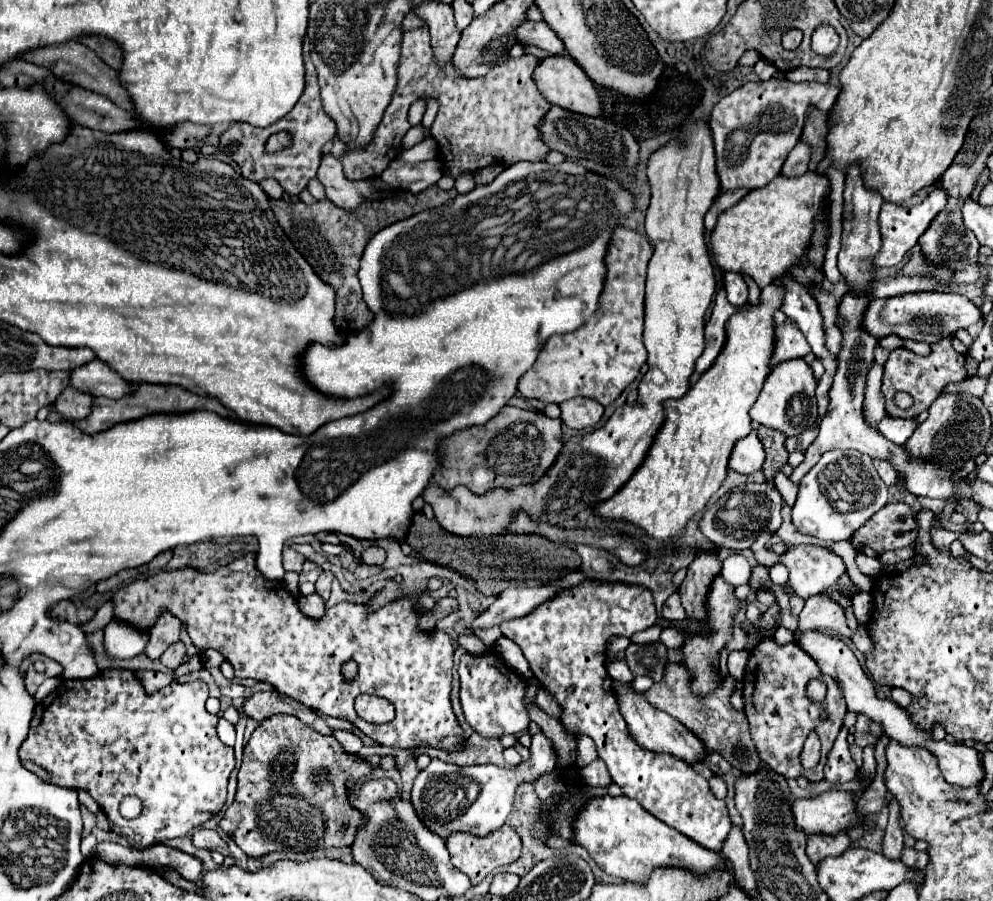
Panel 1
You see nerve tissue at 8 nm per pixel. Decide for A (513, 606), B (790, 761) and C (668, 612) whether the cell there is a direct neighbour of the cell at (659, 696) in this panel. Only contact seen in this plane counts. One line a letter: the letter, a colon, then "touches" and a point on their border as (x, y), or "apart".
A: apart
B: touches (751, 738)
C: apart

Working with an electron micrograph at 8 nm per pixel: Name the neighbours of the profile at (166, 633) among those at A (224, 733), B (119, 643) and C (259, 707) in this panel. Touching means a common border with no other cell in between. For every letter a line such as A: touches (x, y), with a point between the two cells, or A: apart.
A: apart
B: touches (146, 642)
C: apart

